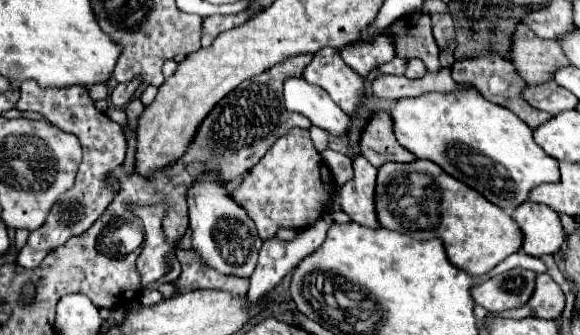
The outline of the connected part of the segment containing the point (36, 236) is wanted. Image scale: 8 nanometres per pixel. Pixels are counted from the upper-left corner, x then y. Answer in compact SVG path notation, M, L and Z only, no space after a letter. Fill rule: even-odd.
M34 79L24 81L24 85L22 85L22 97L20 97L16 109L42 113L58 129L62 129L66 133L74 133L80 139L82 149L84 149L84 159L80 163L74 187L58 199L58 203L52 207L52 211L48 215L48 223L44 223L38 231L32 231L26 245L18 253L18 263L22 267L28 267L28 269L36 267L38 263L42 263L42 259L50 251L54 251L56 247L66 243L66 239L90 229L90 225L104 213L104 209L108 207L108 203L114 197L114 191L110 185L104 183L104 177L106 177L108 169L122 165L124 155L126 155L126 137L124 137L120 125L114 123L110 117L106 117L106 113L98 111L90 101L92 99L88 97L88 93L78 85L44 89Z

